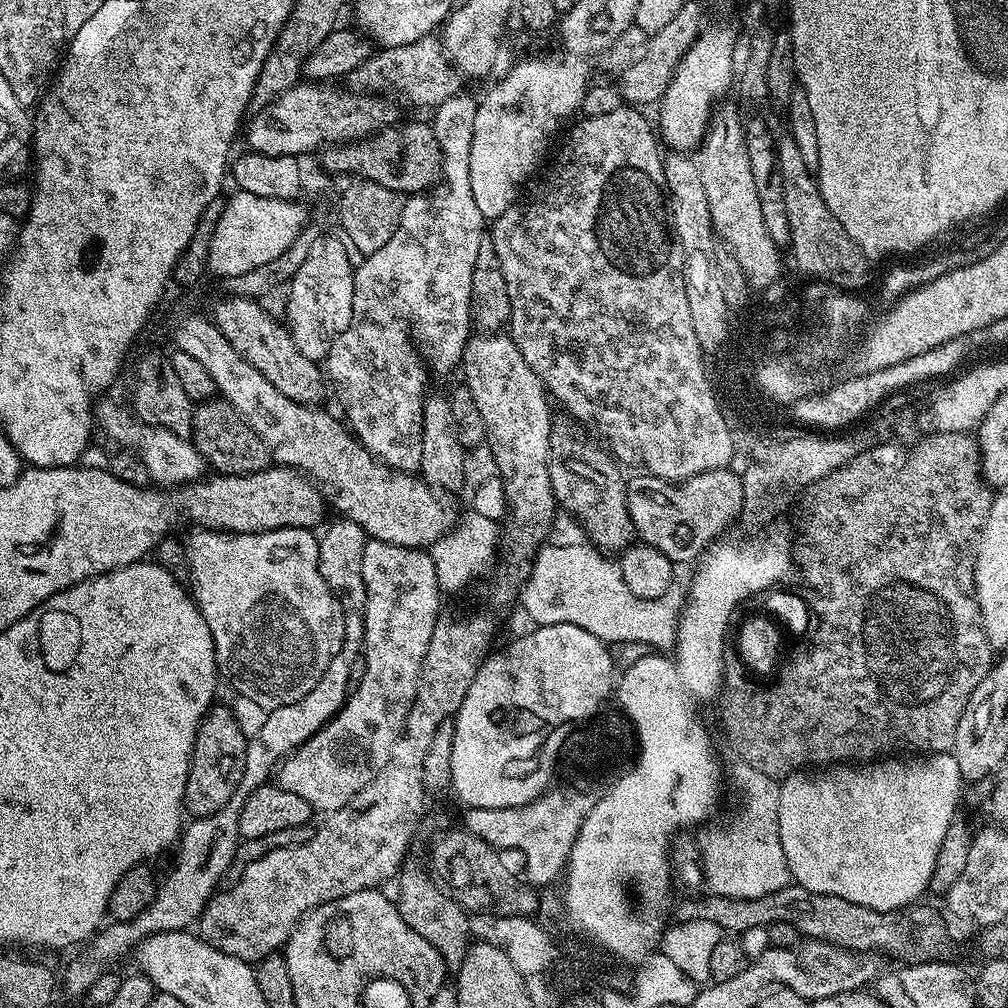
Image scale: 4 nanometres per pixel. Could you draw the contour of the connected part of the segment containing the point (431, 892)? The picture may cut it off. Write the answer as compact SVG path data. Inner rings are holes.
M411 862L401 867L398 873L398 881L400 880L398 907L406 926L410 926L410 929L430 942L431 946L441 954L449 969L456 970L463 962L470 945L470 938L468 938L470 916L425 869L424 872Z

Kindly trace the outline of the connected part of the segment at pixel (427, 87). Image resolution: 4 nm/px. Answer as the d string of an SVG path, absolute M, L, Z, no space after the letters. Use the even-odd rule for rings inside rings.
M436 34L423 36L418 38L418 42L410 42L406 46L373 51L368 60L346 78L347 87L361 94L384 94L389 88L397 92L406 103L428 110L435 110L444 100L460 94L460 81L460 72L453 67L443 39Z

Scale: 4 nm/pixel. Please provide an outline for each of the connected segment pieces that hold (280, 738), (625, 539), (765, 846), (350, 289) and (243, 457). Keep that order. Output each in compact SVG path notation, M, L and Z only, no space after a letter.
M336 518L336 521L332 525L330 524L323 529L325 532L323 533L321 531L318 536L320 542L318 566L320 567L322 578L330 586L330 590L336 595L344 611L344 641L338 650L338 654L334 654L334 658L330 658L330 666L326 666L326 674L322 674L322 678L318 678L318 686L314 686L314 690L310 690L310 694L306 694L306 698L302 698L299 704L287 704L285 708L271 709L265 715L268 717L261 722L260 729L256 733L251 733L248 736L246 770L242 774L242 782L238 782L238 790L234 790L234 794L230 794L230 802L226 802L226 806L222 806L222 810L218 810L209 816L201 816L193 819L191 821L192 825L189 828L187 825L181 831L178 837L178 847L175 849L175 852L177 851L176 865L169 870L168 877L165 880L163 877L157 883L154 902L150 902L150 906L146 906L146 910L142 910L142 914L138 914L138 918L127 921L126 926L112 926L116 928L108 928L109 926L101 927L96 935L87 941L86 947L83 949L85 952L77 960L69 962L68 969L64 972L64 980L62 976L62 988L65 988L70 995L83 997L87 993L90 983L90 975L88 976L87 972L92 970L94 970L93 972L99 971L101 969L101 967L99 968L100 964L110 963L115 956L122 955L127 948L128 951L135 949L140 941L145 940L148 936L153 936L153 934L183 932L189 926L195 925L199 921L201 912L208 905L208 900L221 887L224 875L226 874L226 866L230 866L230 862L236 853L236 848L241 842L242 837L238 830L238 814L242 814L242 806L246 802L246 798L250 798L250 794L254 794L254 790L258 790L263 784L269 783L273 779L274 769L277 765L289 754L304 745L329 720L333 720L337 712L340 711L341 706L344 705L345 700L348 699L350 695L348 690L350 666L354 666L354 662L361 659L364 646L366 582L362 582L362 550L366 543L366 537L358 526L358 522L354 522L353 520Z
M567 414L553 415L552 429L550 430L550 458L548 459L548 465L550 466L550 486L554 490L554 498L556 499L557 505L559 505L563 511L565 508L565 510L584 527L585 534L589 536L585 537L590 541L592 547L599 548L600 551L605 554L619 554L637 539L634 522L630 520L630 510L626 508L626 490L628 489L626 476L623 476L623 474L620 473L620 471L622 471L621 465L618 463L616 457L612 455L611 451L609 451L603 443L600 443L601 445L595 444L583 430L585 431L585 429L581 427L577 421L573 420L571 416Z
M743 763L733 766L732 780L741 792L744 809L733 818L729 828L705 827L705 832L698 836L698 843L707 891L713 896L753 900L785 888L790 882L790 873L778 834L780 785L751 763Z
M317 235L306 262L289 283L286 327L292 333L298 350L317 362L327 361L332 341L352 321L352 299L354 298L354 260L348 257L350 248L339 236Z
M223 398L202 400L195 405L190 439L200 451L205 465L226 476L249 476L273 463L272 456L266 450L266 442L250 430L238 410L234 410L234 406L227 404Z

